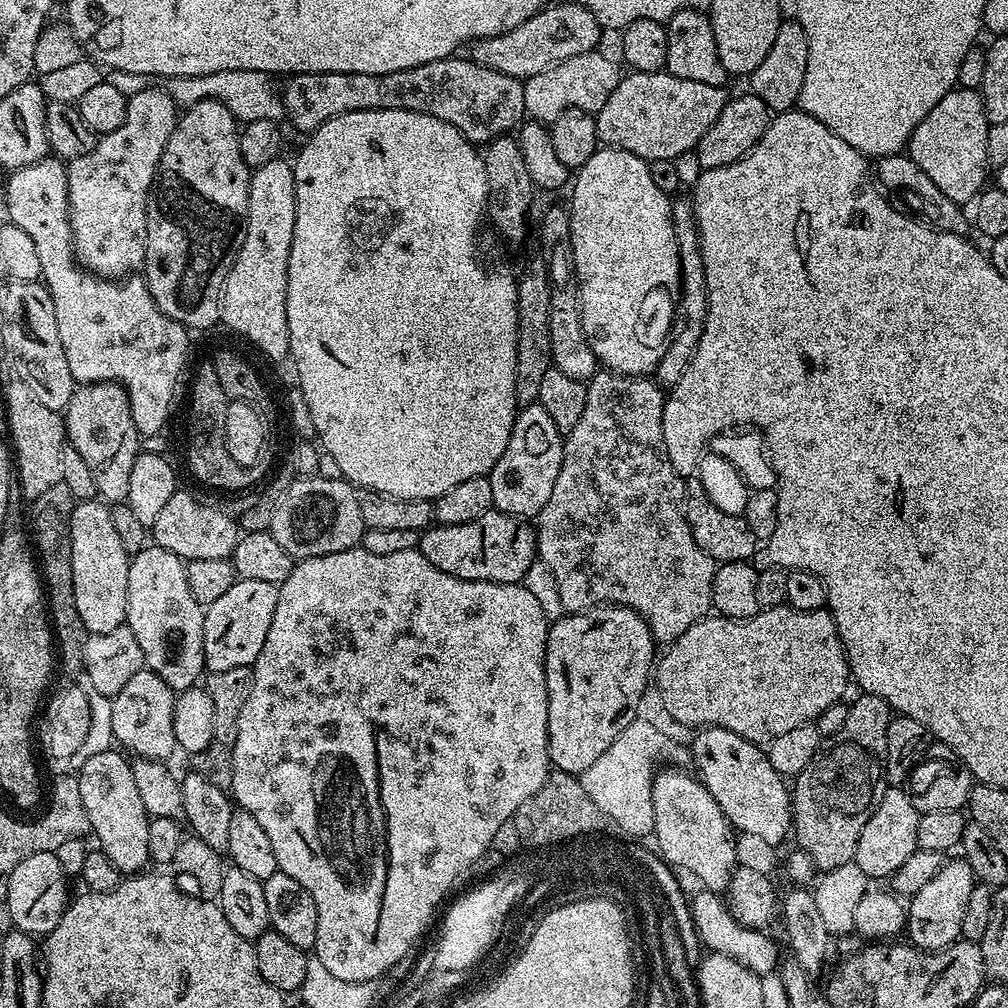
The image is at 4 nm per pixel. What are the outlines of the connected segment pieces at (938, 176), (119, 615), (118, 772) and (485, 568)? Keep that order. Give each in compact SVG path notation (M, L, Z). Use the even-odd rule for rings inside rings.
M975 88L952 89L918 122L914 134L908 140L906 155L954 202L964 206L975 201L990 180L988 158L988 129L984 100Z
M81 500L72 511L70 518L70 554L72 555L72 569L74 570L74 606L78 606L78 615L82 617L82 622L86 626L89 634L110 634L110 630L118 630L125 627L128 615L126 614L126 594L128 593L128 562L130 554L122 546L122 538L114 531L114 518L111 507L107 503L95 500Z
M116 750L94 754L94 758L86 758L86 762L78 769L78 779L88 827L91 835L93 837L96 835L96 840L100 843L97 844L99 851L104 852L106 858L110 858L110 862L114 862L114 866L118 866L121 874L139 873L149 863L146 830L150 817L144 809L141 795L138 794L138 788L134 784L134 774L129 757Z
M489 510L474 522L436 524L420 532L420 553L446 574L467 580L489 580L495 584L519 584L526 570L537 563L536 530L527 519Z

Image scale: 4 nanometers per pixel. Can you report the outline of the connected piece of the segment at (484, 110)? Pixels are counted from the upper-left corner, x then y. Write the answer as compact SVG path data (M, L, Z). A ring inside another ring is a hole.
M471 58L435 60L394 74L367 76L353 72L297 72L282 84L286 120L303 134L311 134L330 118L358 110L401 108L421 112L454 126L474 146L511 133L525 119L524 86L510 74L490 70Z

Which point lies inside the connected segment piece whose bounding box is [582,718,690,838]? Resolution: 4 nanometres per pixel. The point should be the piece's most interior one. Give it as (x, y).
(620, 781)

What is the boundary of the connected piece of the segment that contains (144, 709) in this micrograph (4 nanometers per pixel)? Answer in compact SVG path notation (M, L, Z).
M141 670L138 674L134 674L134 678L130 678L130 682L126 682L126 686L122 686L122 690L118 690L118 694L112 697L115 743L133 757L142 760L167 761L169 759L167 756L171 752L177 751L174 738L174 702L176 698L177 693L173 692L170 686L166 686L166 682L162 682L162 678L158 678L158 674L147 670Z

